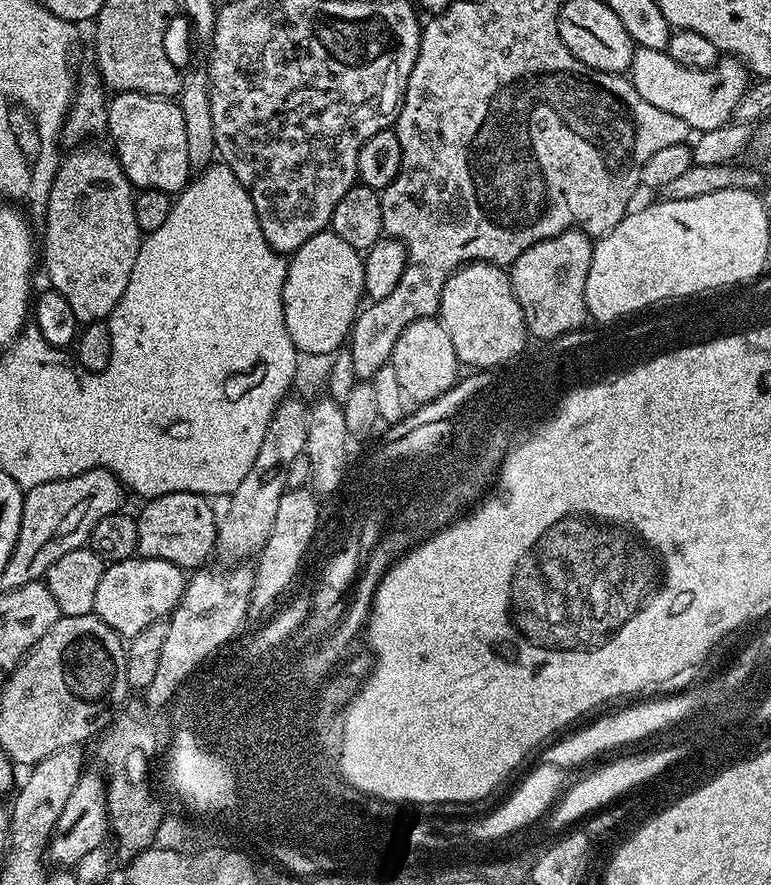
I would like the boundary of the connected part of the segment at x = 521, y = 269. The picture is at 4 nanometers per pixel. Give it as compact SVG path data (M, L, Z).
M579 230L546 238L526 250L510 266L512 289L522 306L529 333L540 340L556 340L585 327L589 319L586 306L586 274L590 274L593 237Z

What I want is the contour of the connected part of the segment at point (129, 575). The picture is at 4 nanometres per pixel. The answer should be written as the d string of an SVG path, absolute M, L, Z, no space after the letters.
M137 555L130 560L109 563L102 582L98 582L98 594L94 594L94 614L122 638L137 636L146 626L171 617L182 598L185 583L185 569L174 562Z

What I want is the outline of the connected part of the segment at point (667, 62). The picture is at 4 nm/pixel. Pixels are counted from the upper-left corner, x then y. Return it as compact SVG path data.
M641 46L637 47L632 59L630 79L634 90L638 90L650 106L658 106L658 110L682 118L682 122L686 122L689 130L696 134L729 123L739 100L750 87L748 69L735 58L717 59L713 68L687 68L674 62L667 51Z

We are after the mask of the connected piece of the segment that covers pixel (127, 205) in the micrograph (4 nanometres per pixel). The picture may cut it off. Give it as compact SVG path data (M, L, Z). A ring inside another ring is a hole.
M73 147L69 151L72 153L61 159L42 217L42 268L44 264L48 280L52 283L49 285L62 294L66 302L70 302L70 310L74 310L74 318L81 325L107 321L115 313L122 294L126 294L142 239L138 218L134 218L134 189L122 170L119 158L109 149L107 152L104 148L88 147Z

